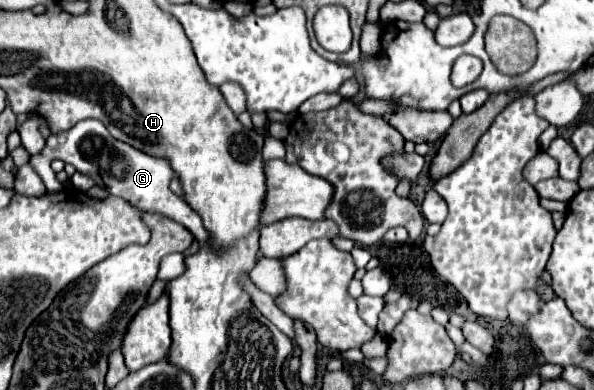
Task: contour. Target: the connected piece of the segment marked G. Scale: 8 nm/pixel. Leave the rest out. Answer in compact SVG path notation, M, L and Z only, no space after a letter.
M82 120L68 132L51 134L46 139L41 153L31 157L30 163L41 177L49 193L62 190L62 184L57 180L56 173L51 168L53 160L62 160L66 164L72 164L78 172L94 176L98 180L98 184L104 184L112 196L124 198L138 210L144 210L150 214L162 214L162 216L182 224L196 236L196 240L200 244L202 244L202 240L206 240L206 232L202 228L202 220L198 218L198 214L190 208L183 197L170 192L170 188L168 188L168 184L170 184L168 160L148 156L148 154L112 138L102 122Z

